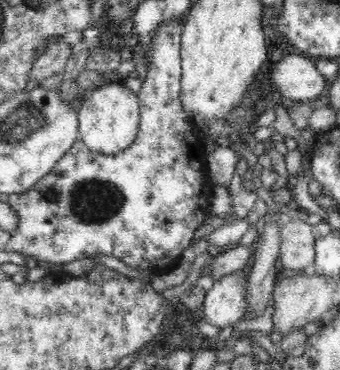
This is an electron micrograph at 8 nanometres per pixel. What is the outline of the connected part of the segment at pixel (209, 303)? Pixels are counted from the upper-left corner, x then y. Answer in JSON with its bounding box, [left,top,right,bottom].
[203,273,247,329]

